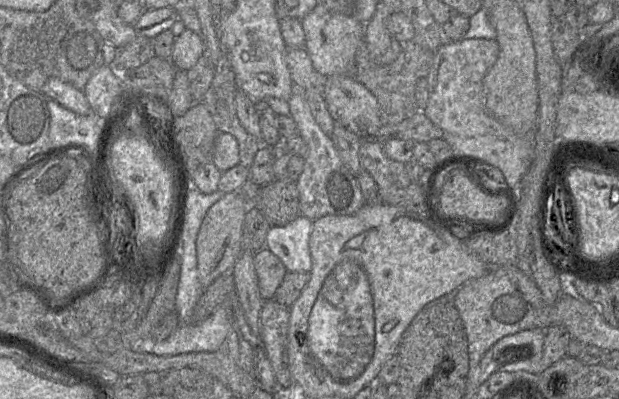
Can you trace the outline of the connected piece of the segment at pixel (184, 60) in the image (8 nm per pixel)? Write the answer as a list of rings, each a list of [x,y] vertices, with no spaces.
[[[185,29],[174,40],[170,61],[176,70],[188,71],[204,53],[204,43],[201,35],[190,29]]]

